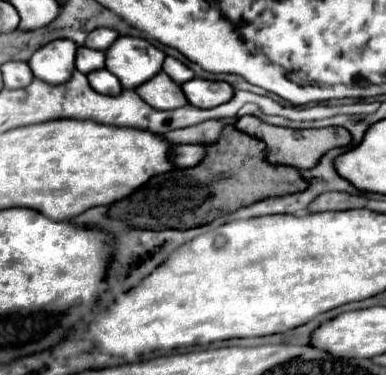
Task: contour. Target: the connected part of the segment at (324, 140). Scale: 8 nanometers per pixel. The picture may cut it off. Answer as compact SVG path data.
M242 116L236 122L236 128L240 128L242 132L260 138L268 152L266 152L266 160L270 164L286 164L286 166L294 166L298 170L306 170L312 168L318 158L336 146L346 146L350 142L350 134L346 128L310 128L310 130L292 130L292 128L282 128L282 126L270 126L262 120L258 120L256 116Z

